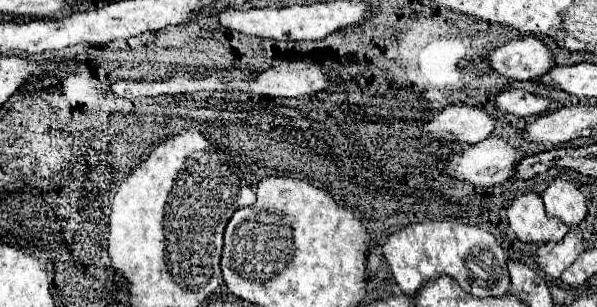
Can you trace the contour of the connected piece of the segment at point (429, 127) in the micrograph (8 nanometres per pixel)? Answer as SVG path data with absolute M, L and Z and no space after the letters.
M447 106L433 118L429 118L429 122L423 124L423 130L443 142L477 144L493 132L495 122L497 120L491 118L485 110Z

